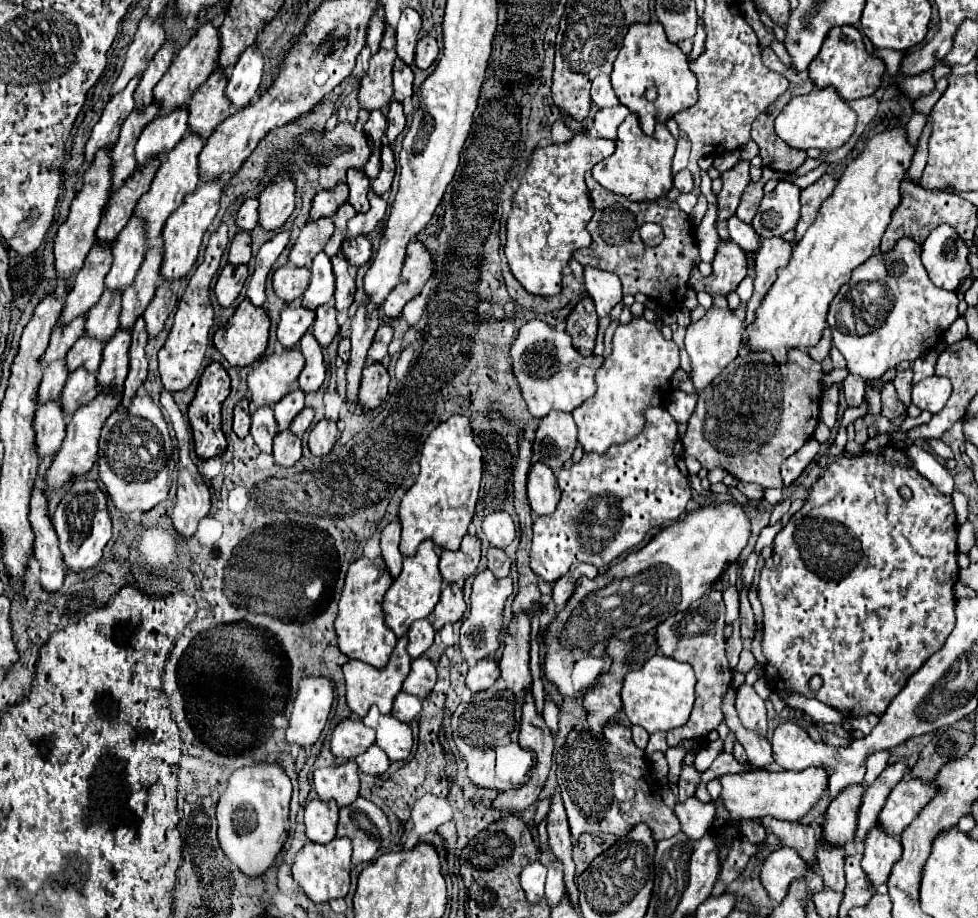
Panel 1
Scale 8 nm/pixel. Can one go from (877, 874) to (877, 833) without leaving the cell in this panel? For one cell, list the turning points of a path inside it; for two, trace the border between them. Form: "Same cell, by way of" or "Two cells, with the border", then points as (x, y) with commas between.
Same cell, by way of (874, 868), (872, 842)

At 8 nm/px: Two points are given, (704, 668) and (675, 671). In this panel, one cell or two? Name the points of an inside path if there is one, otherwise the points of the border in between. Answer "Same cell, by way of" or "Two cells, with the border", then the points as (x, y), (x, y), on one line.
Two cells, with the border (659, 653), (676, 659), (676, 661), (689, 663), (696, 676), (695, 701), (688, 722), (683, 727), (666, 732)

